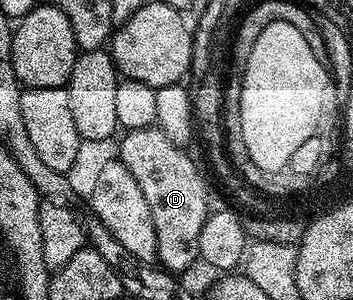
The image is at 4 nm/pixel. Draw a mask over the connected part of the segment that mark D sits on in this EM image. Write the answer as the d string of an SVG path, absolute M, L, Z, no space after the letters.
M149 126L143 130L128 130L121 135L117 157L136 176L144 200L152 212L152 225L156 227L158 245L157 265L179 276L193 262L199 261L200 230L211 210L208 206L208 185L198 166L163 130Z

